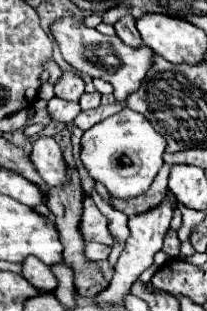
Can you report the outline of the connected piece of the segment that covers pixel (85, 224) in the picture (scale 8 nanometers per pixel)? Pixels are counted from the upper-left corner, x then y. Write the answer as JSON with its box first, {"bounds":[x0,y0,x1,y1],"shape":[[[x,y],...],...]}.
{"bounds":[80,197,114,247],"shape":[[[90,197],[84,199],[84,215],[82,215],[80,231],[86,241],[104,243],[108,247],[114,245],[114,237],[108,229],[108,219],[100,213],[100,209],[94,205],[94,201]]]}

